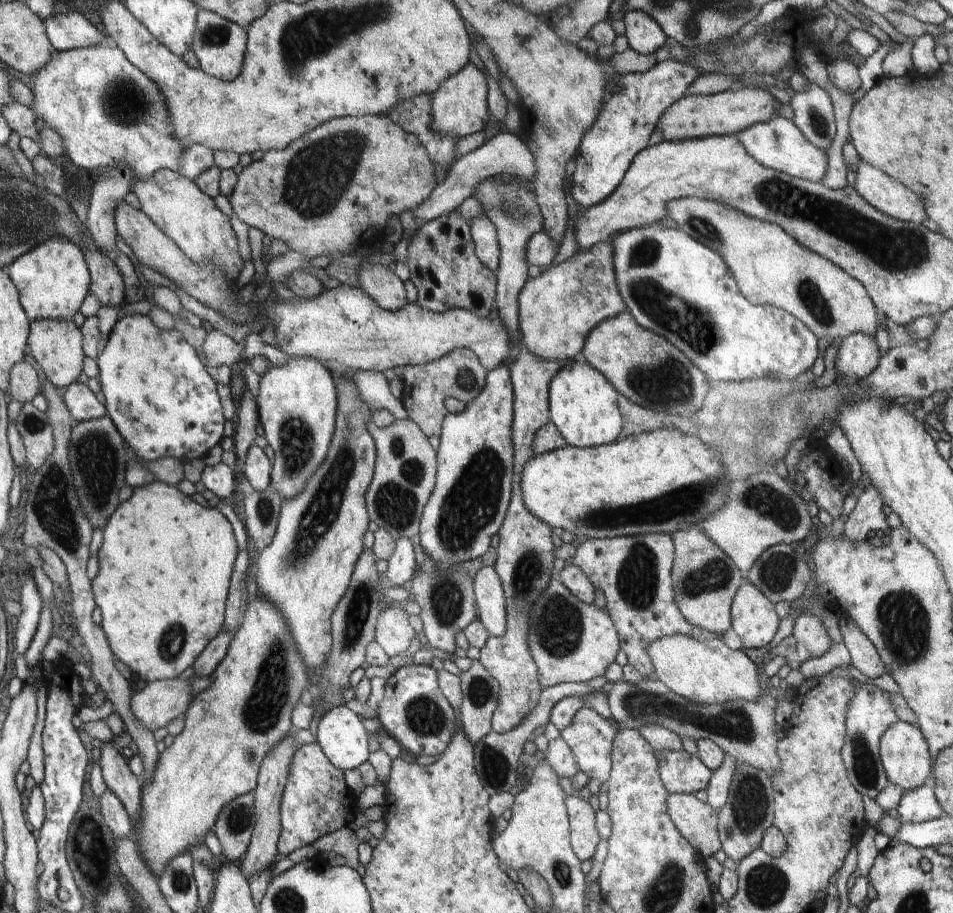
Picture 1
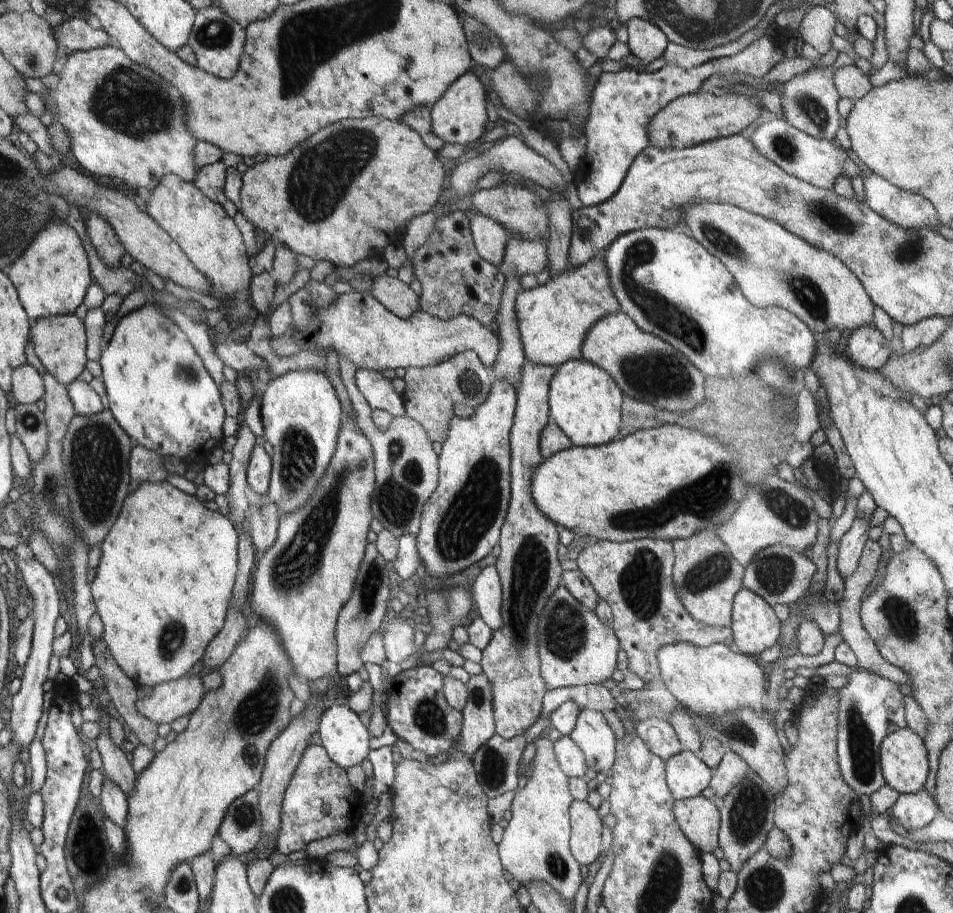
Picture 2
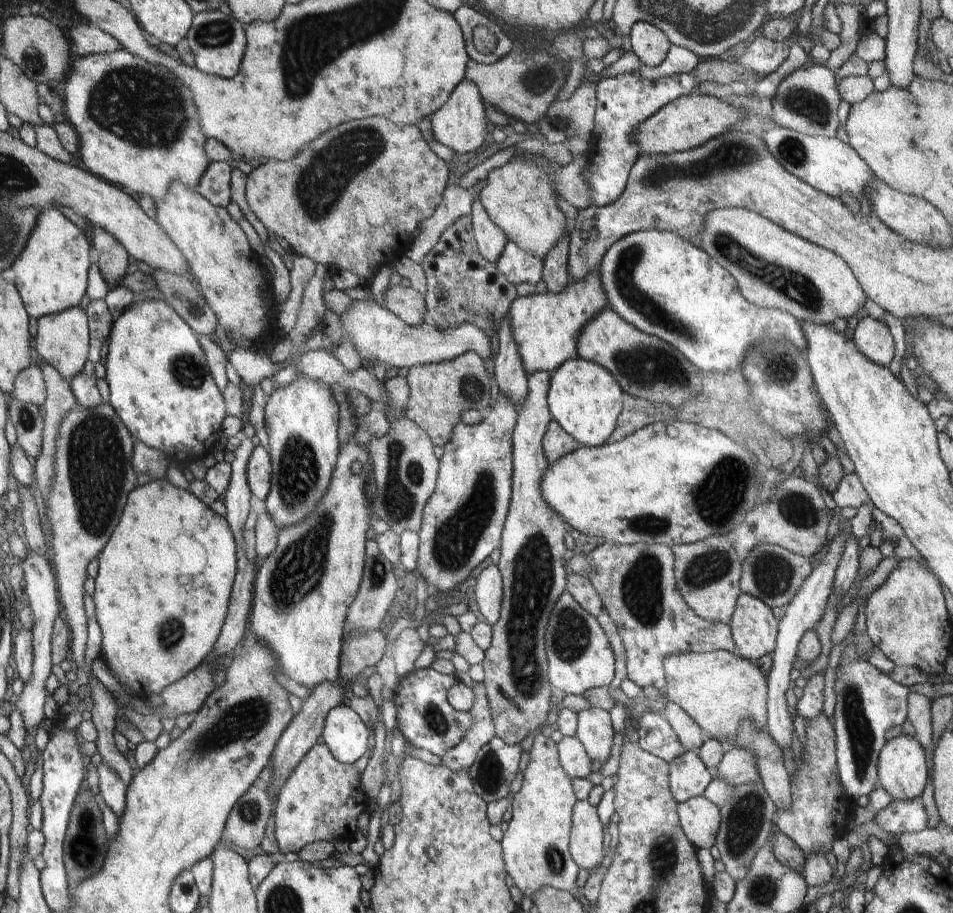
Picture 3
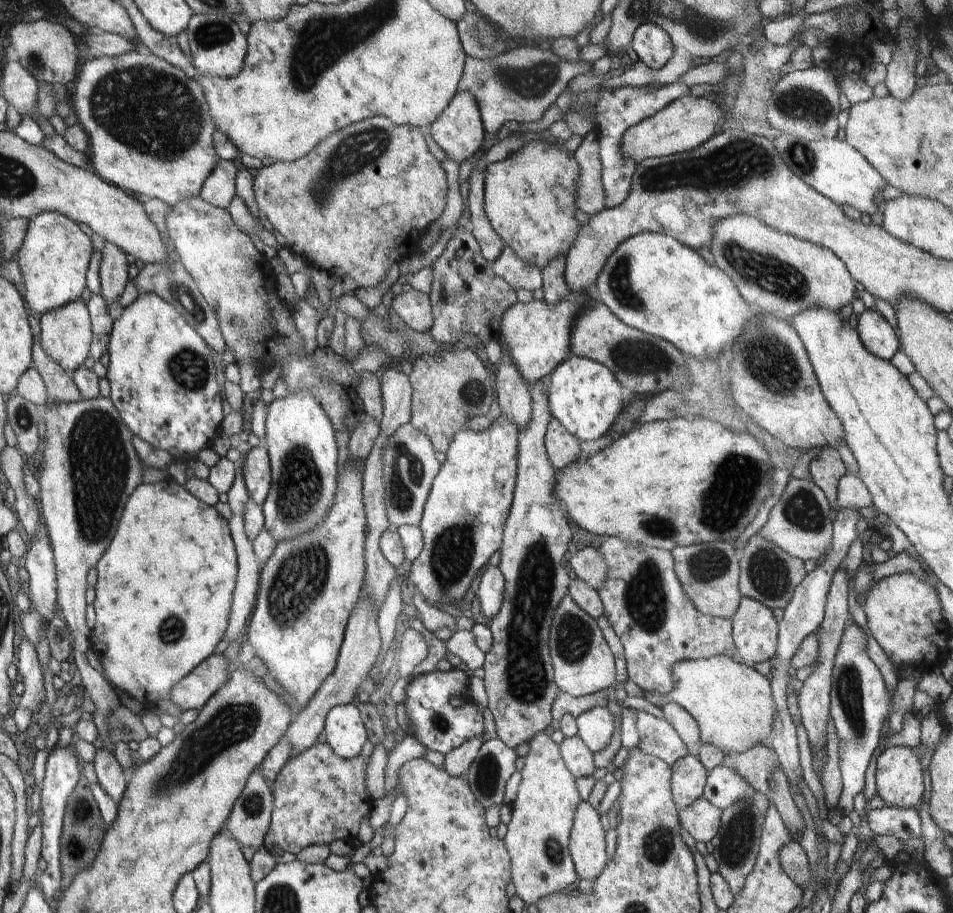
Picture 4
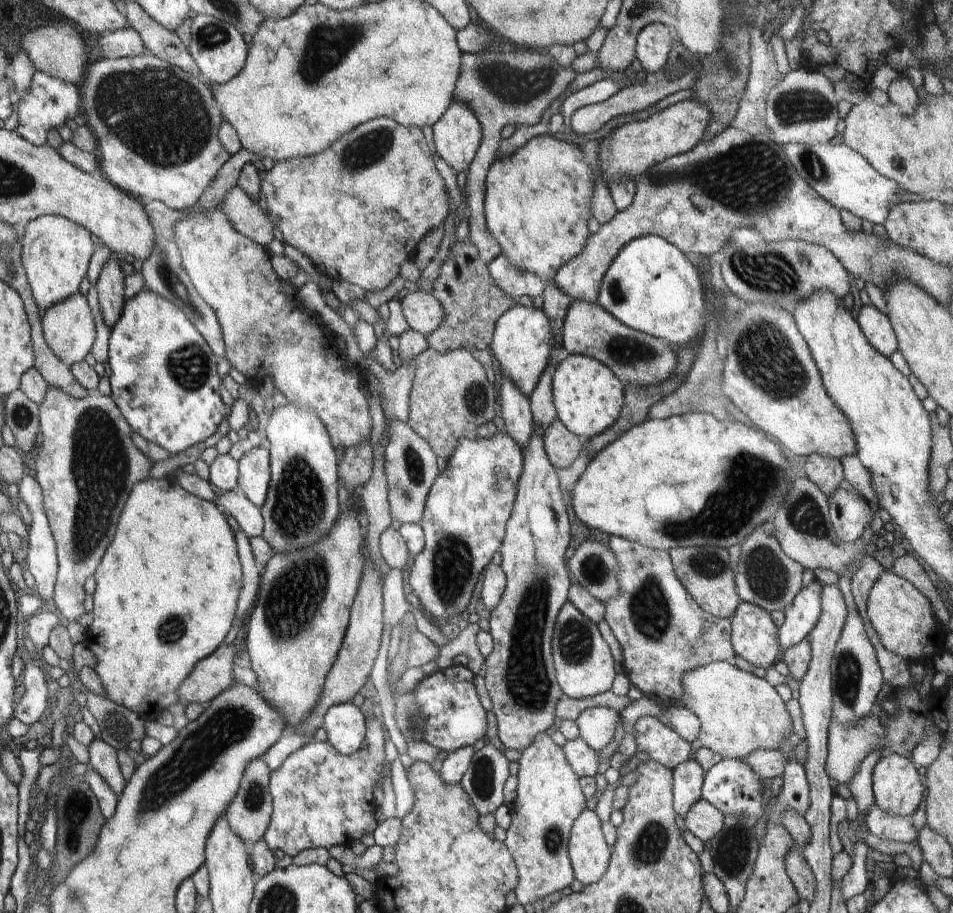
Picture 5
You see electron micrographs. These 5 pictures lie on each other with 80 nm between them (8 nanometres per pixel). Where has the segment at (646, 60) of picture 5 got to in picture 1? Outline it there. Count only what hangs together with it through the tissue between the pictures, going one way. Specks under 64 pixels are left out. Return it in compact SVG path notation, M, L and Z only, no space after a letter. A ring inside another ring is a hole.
M628 10L623 21L626 24L626 40L635 52L648 55L664 46L666 36L662 28L642 10Z

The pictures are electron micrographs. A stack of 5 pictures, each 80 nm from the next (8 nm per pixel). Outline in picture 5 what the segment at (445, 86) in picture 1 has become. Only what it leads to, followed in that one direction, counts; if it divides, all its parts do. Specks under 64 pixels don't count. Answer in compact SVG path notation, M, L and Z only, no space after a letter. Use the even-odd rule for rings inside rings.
M454 103L434 123L437 155L457 174L466 173L480 146L483 132L476 115L464 103Z

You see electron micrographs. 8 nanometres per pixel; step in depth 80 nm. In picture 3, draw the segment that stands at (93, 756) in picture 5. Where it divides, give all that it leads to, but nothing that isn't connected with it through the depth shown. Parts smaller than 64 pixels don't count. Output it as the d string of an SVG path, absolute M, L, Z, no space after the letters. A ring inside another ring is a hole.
M103 762L97 767L99 777L99 792L106 806L120 818L124 814L126 806L127 786L122 782L122 778L112 772Z

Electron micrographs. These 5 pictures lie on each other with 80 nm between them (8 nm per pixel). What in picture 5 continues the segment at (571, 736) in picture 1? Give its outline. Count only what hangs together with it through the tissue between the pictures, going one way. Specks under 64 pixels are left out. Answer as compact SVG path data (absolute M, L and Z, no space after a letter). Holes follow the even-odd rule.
M607 706L583 710L575 720L579 728L579 736L598 753L614 739L619 715L613 708Z

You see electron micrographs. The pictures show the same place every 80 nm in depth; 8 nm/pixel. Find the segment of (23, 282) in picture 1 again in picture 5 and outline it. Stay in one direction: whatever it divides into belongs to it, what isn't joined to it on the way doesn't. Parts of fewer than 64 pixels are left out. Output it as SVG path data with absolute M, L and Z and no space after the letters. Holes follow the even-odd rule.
M46 215L27 222L21 238L21 261L40 308L51 307L79 292L95 251L90 233L83 226L58 215Z

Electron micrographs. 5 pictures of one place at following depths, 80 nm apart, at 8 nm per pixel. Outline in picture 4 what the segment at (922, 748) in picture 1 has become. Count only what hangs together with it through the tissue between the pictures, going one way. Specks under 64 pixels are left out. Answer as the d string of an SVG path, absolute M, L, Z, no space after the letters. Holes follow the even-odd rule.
M892 746L878 756L876 790L886 806L918 808L924 789L920 756L912 748Z

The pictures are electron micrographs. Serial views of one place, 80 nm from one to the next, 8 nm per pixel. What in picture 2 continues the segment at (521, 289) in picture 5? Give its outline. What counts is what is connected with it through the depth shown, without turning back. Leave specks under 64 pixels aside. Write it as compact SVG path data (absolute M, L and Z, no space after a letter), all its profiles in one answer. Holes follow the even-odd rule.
M511 238L506 246L502 264L498 270L503 276L518 276L524 274L540 274L548 264L547 240L523 240Z

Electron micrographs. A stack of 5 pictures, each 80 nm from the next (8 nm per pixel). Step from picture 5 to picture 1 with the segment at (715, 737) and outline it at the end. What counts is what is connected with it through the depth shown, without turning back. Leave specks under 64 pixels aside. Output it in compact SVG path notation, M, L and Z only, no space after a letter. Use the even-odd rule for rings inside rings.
M672 634L654 640L646 654L659 679L671 692L700 704L717 704L726 700L750 700L760 697L757 665L742 652L731 650L718 636L690 638L684 634Z

